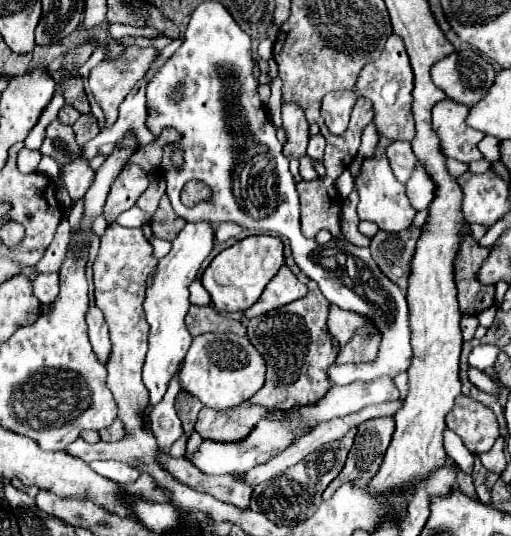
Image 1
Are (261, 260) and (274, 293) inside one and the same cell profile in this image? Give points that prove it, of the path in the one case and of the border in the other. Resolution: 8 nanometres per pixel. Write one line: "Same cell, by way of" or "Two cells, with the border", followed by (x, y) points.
Two cells, with the border (243, 311), (253, 306), (259, 300), (267, 284), (279, 273), (281, 266), (284, 265)

